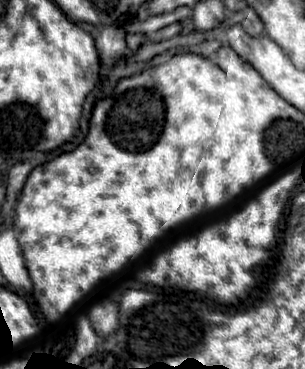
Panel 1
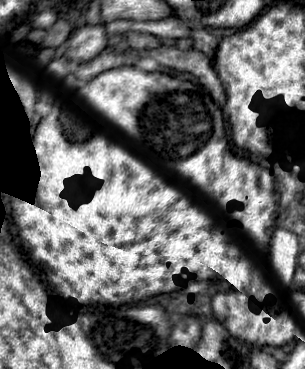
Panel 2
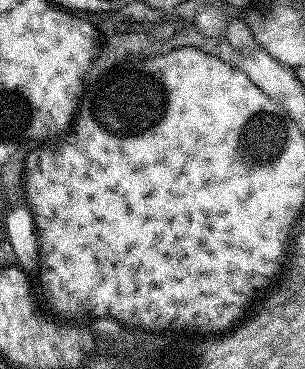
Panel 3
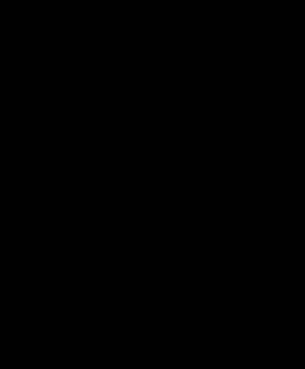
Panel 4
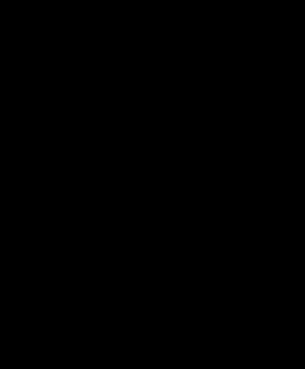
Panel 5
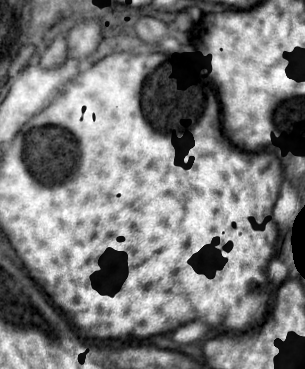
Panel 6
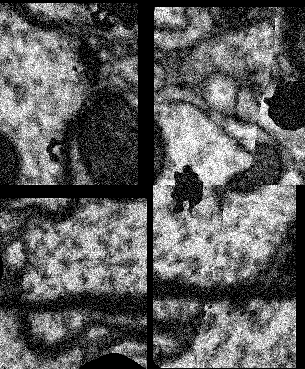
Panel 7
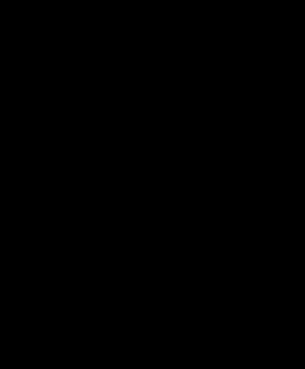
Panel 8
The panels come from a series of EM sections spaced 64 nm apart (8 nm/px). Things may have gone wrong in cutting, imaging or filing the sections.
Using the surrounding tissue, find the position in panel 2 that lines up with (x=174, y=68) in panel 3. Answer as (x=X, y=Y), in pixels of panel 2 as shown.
(x=129, y=89)

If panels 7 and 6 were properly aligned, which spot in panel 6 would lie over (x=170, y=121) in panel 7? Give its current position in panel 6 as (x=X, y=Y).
(x=131, y=75)

